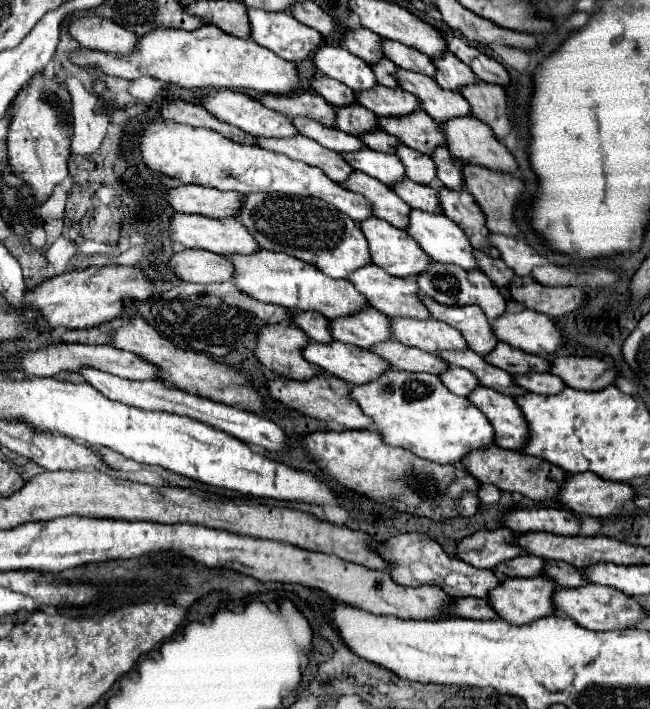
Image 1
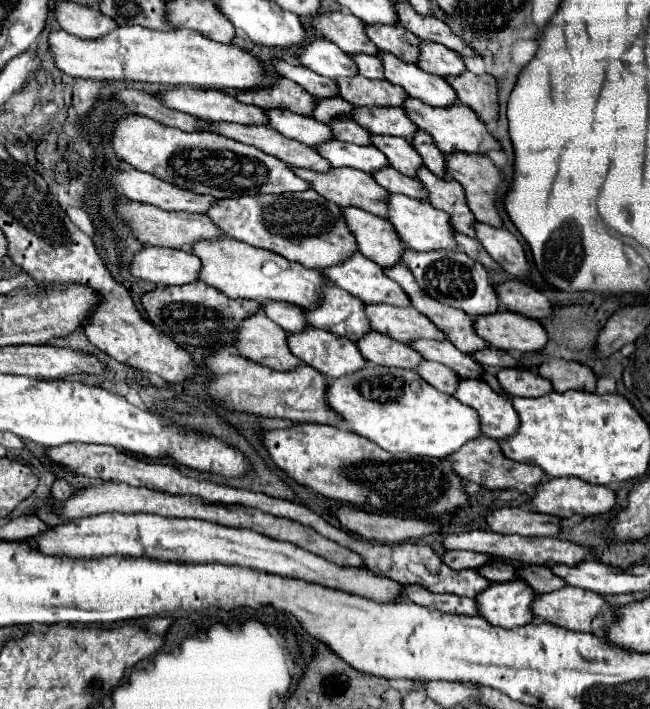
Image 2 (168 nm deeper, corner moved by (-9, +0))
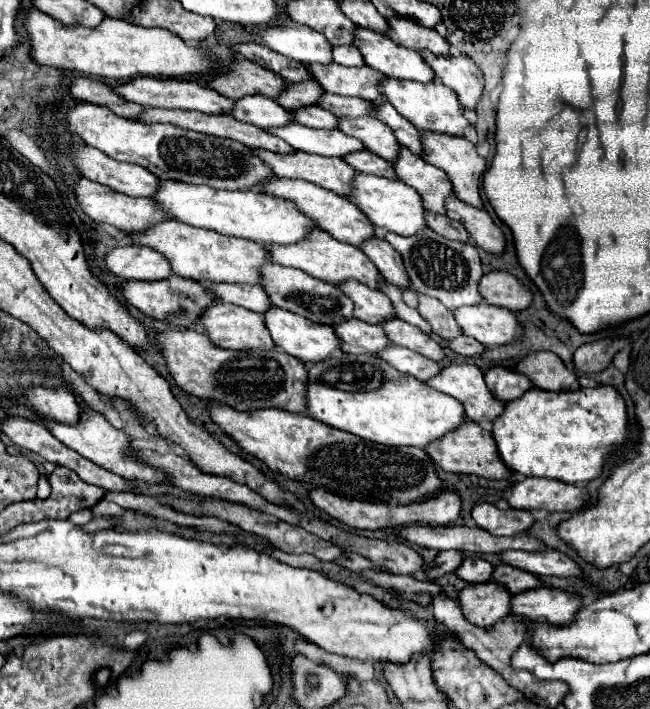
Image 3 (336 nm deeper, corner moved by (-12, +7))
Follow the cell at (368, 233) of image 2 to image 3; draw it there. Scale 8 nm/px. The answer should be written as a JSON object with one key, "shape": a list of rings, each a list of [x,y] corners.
{"shape":[[[274,177],[274,179],[266,181],[266,183],[262,183],[260,193],[266,193],[266,195],[272,195],[276,199],[294,203],[300,213],[304,213],[308,219],[312,219],[318,225],[318,229],[330,233],[338,241],[344,241],[344,243],[350,243],[350,245],[358,247],[360,241],[366,241],[368,237],[374,235],[374,225],[360,213],[360,209],[356,209],[356,205],[352,205],[342,195],[336,195],[336,193],[326,191],[326,189],[320,189],[320,187],[316,187],[316,185],[308,183],[308,181]]]}

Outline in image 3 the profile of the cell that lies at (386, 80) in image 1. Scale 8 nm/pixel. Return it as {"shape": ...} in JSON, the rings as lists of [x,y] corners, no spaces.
{"shape":[[[354,45],[332,47],[332,59],[334,59],[334,63],[346,65],[346,67],[360,67],[360,65],[364,65],[364,59],[360,57],[360,51]]]}

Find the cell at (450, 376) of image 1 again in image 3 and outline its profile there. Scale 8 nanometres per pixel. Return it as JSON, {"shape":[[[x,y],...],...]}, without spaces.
{"shape":[[[396,345],[384,347],[380,353],[376,353],[376,357],[386,361],[396,371],[416,377],[418,381],[428,381],[428,377],[434,377],[440,371],[440,365],[436,361],[430,361],[410,349],[396,347]]]}

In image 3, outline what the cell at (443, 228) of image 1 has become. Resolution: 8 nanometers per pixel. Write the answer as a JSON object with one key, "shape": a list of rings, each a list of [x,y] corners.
{"shape":[[[356,173],[352,179],[352,193],[346,195],[346,199],[350,203],[354,203],[376,227],[382,227],[386,231],[408,237],[408,235],[426,227],[424,225],[424,207],[422,207],[420,195],[412,187],[408,187],[396,179]]]}

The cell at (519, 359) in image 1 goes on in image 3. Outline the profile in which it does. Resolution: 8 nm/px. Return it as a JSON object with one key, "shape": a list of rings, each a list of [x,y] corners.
{"shape":[[[460,335],[460,337],[456,337],[456,339],[444,339],[442,343],[440,343],[444,349],[450,349],[452,353],[458,353],[458,355],[462,355],[462,357],[478,357],[482,351],[484,351],[484,347],[476,341],[476,339],[472,339],[472,337],[464,337],[464,335]]]}

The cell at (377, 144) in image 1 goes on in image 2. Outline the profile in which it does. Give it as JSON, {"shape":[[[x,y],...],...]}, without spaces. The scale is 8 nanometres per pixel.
{"shape":[[[337,120],[337,124],[331,124],[333,136],[341,142],[353,142],[359,146],[369,146],[371,142],[371,132],[363,126],[359,126],[355,120]]]}

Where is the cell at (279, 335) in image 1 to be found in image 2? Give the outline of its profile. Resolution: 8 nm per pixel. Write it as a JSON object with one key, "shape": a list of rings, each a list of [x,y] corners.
{"shape":[[[259,312],[241,324],[235,346],[239,348],[241,356],[257,364],[277,370],[293,370],[301,366],[301,360],[289,350],[287,336],[289,334],[279,328],[279,324]]]}

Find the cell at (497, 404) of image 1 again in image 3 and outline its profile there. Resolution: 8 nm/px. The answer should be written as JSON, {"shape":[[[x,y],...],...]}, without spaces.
{"shape":[[[448,363],[440,373],[426,381],[430,387],[458,399],[464,405],[464,413],[470,421],[494,421],[504,405],[488,393],[482,371],[472,363]]]}

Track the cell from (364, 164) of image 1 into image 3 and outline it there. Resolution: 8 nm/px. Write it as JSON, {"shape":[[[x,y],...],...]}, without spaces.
{"shape":[[[292,123],[284,127],[270,127],[266,131],[286,141],[294,149],[322,155],[322,157],[344,157],[352,151],[364,149],[360,141],[352,141],[352,137],[344,137],[344,133],[336,129],[312,129],[312,127]]]}

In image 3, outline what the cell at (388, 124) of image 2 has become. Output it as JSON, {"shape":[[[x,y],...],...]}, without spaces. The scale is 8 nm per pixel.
{"shape":[[[322,93],[318,105],[336,117],[360,117],[360,115],[372,115],[374,105],[370,101],[360,101],[356,97],[342,97],[332,93]]]}

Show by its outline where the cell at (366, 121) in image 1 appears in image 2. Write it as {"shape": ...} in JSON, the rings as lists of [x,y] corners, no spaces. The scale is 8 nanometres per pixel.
{"shape":[[[323,98],[317,102],[317,112],[313,112],[313,118],[325,124],[333,124],[335,120],[347,120],[353,116],[353,104],[349,104],[343,98]]]}

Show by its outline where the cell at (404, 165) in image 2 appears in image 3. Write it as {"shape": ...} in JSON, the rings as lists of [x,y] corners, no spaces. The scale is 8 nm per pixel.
{"shape":[[[340,117],[338,131],[362,141],[368,151],[384,157],[386,161],[394,161],[400,149],[392,129],[382,121],[376,121],[376,117]]]}

